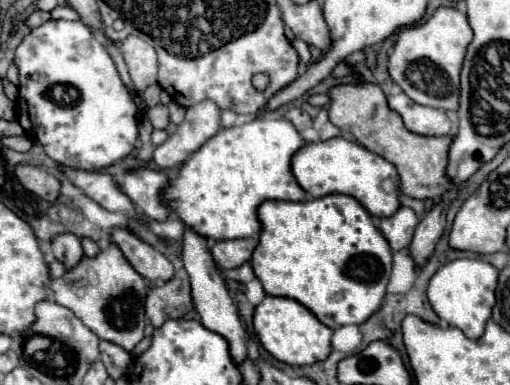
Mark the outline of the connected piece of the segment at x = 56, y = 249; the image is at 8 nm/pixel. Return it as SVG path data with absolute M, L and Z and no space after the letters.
M61 233L55 235L51 239L51 249L53 255L63 261L63 265L67 269L71 269L71 265L75 265L75 261L79 261L79 257L83 257L83 249L81 249L81 241L77 235L73 233Z

